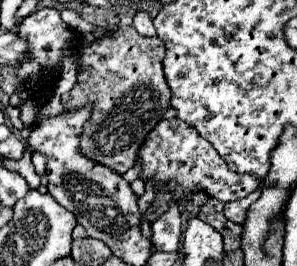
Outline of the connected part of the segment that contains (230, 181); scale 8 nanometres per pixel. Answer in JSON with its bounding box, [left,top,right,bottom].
[140,118,260,202]

